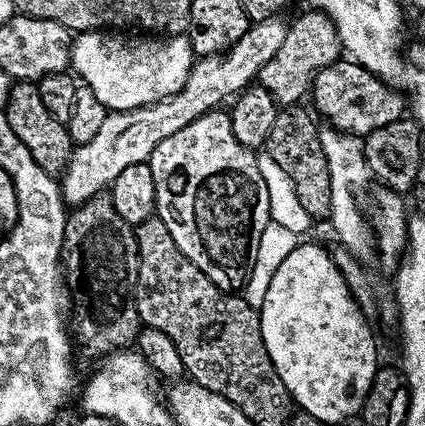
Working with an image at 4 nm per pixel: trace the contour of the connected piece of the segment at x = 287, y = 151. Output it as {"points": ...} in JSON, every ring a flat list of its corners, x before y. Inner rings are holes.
{"points":[[284,106,277,111,274,126,268,135,266,155,274,158,274,162,278,162,282,170,286,170,290,182,294,182,298,202,302,202,306,214,310,214,313,218,320,218,320,216,324,218,330,210,330,166,322,150,320,128,318,123,316,124,317,117,307,107,305,108]]}

